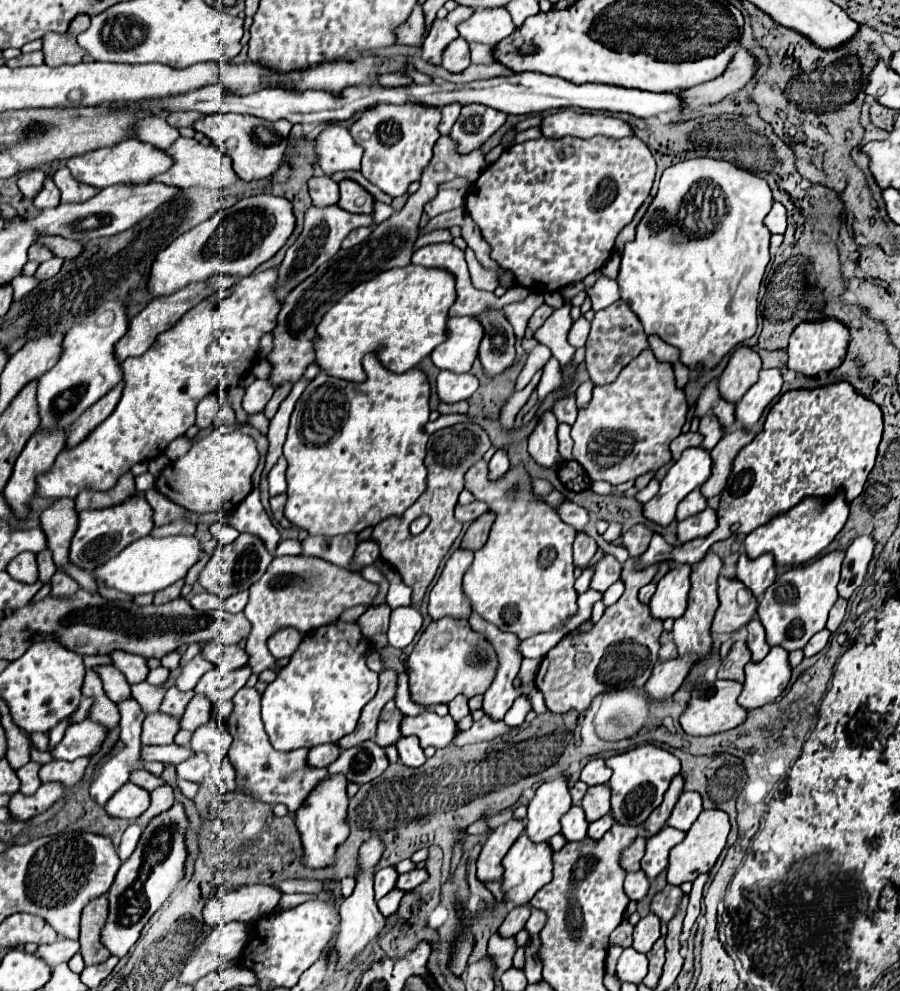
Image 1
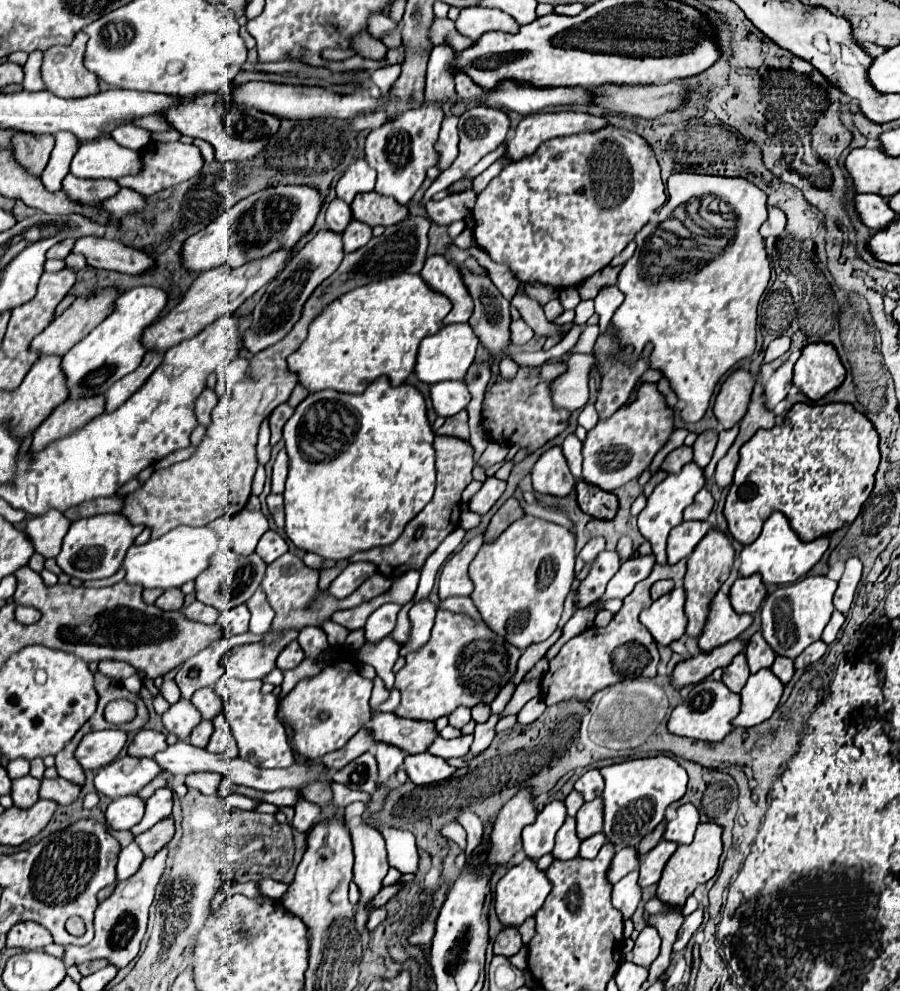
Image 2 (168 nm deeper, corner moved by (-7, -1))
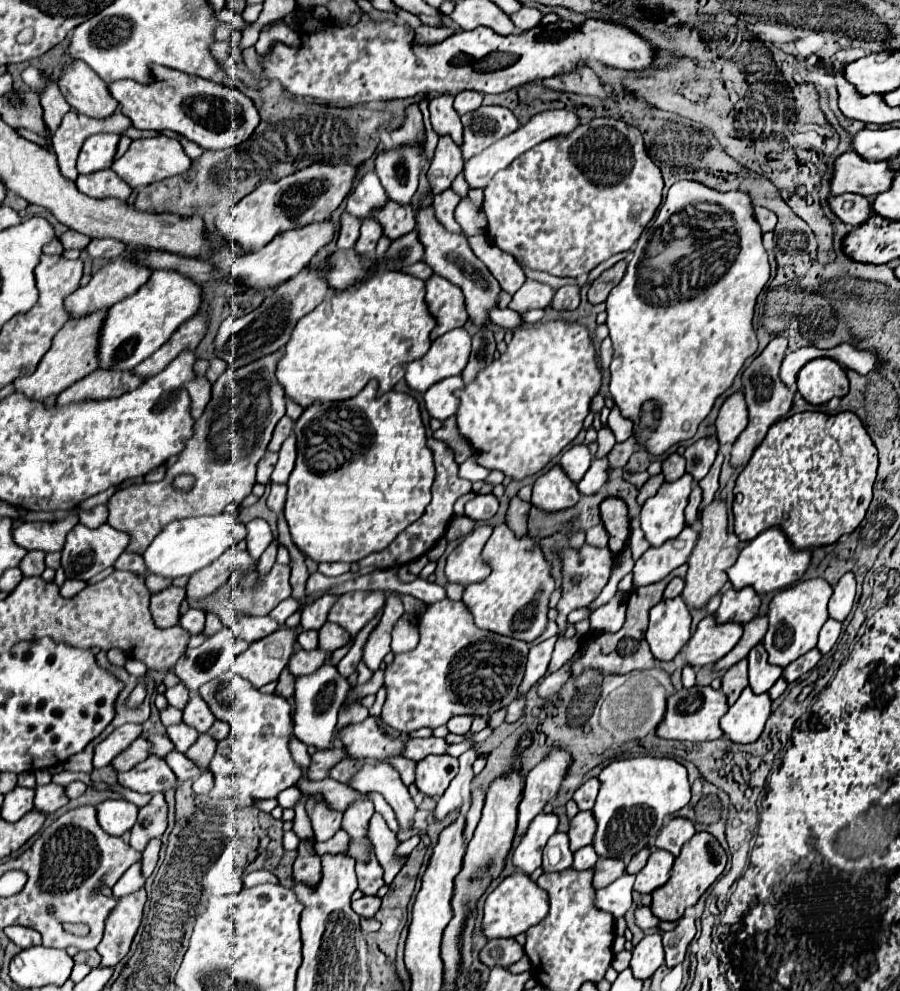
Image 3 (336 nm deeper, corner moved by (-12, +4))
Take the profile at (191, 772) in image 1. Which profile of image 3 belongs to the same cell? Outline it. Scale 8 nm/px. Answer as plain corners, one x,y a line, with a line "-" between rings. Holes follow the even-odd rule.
206,772
194,780
192,788
196,794
208,794
212,790
212,786
214,786
214,776
212,776
212,772

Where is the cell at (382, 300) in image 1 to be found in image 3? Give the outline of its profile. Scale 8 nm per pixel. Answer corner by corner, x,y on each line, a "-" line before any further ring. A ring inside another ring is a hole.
386,272
376,274
358,286
358,290
328,296
314,312
294,326
290,340
284,346
284,354
276,364
276,378
284,388
284,394
302,408
308,408
322,402
350,400
370,380
378,380
380,394
392,390
394,384
404,378
404,364
422,358
430,348
430,330
434,328
434,320
426,314
426,304
422,302
424,294
424,280
400,272

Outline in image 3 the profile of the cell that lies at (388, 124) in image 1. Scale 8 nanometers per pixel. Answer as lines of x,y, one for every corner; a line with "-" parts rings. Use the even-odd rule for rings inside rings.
406,146
384,152
376,160
376,174
392,202
410,204
418,188
420,160
424,146

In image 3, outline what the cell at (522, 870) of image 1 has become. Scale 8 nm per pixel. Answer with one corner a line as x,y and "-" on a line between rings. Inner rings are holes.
518,872
504,878
496,890
486,898
484,918
482,918
482,934
486,940
492,938
516,938
518,934
526,932
530,926
536,926
546,914
546,894
538,890
536,882
532,882
526,874

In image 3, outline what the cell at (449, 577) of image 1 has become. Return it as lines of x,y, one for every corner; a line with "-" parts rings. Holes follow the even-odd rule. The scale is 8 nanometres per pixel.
482,524
476,526
456,548
450,552
446,560
446,576
448,582
458,582
458,584
472,584
480,582
490,574
490,566
482,558
482,548
486,540
490,538
494,526

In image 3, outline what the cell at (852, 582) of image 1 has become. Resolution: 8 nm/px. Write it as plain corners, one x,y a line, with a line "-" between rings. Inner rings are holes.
844,574
840,578
840,582
834,586
834,594
828,602
828,614
830,618
844,622
846,616
852,610
854,604
854,596
856,596
856,582
854,582
854,574

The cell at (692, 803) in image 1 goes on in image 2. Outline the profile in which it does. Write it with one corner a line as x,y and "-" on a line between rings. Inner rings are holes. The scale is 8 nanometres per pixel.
685,803
677,809
677,817
667,823
667,831
665,831
663,839
675,841
679,845
687,845
693,841
697,825
699,825
697,807
693,807
693,803

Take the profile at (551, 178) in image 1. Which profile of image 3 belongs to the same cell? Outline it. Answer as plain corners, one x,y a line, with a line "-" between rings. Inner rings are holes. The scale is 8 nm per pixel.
594,118
566,136
534,146
492,178
484,190
488,238
504,252
526,262
528,268
568,276
582,286
592,268
634,246
662,202
662,186
660,168
650,160
640,130
622,120

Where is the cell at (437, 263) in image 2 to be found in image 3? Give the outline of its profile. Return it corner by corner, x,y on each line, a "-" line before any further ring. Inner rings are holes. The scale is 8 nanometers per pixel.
436,274
426,282
424,300
430,316
436,320
436,326
430,332
430,340
436,340
452,328
462,328
468,320
462,292
452,282
446,282

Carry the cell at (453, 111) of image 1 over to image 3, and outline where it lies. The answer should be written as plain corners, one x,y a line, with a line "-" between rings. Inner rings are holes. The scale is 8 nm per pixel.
440,138
428,170
428,182
430,182
432,194
442,194
452,186
454,178
462,172
462,162
464,158
460,148
454,146
450,138

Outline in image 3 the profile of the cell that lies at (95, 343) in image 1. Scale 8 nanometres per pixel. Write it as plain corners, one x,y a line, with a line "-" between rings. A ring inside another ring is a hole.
154,270
150,280
136,290
132,296
120,300
108,310
104,326
100,330
98,358
100,368
114,370
132,370
150,354
154,354
174,332
176,328
190,320
202,304
202,286
182,276
176,270

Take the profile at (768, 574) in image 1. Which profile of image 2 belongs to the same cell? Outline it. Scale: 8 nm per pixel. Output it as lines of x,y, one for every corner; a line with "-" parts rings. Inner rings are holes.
755,573
749,577
739,577
733,583
729,595
737,613
755,613
767,595
767,587
761,575

